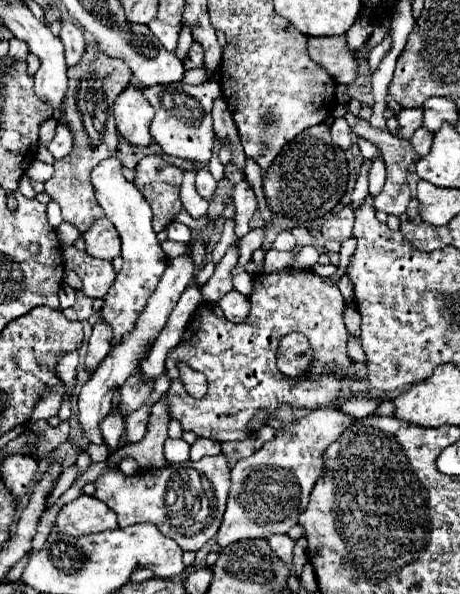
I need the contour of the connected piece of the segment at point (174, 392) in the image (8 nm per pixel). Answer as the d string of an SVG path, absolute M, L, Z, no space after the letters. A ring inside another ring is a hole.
M283 268L269 276L255 276L255 290L249 302L251 314L243 324L233 324L219 316L209 316L209 306L199 306L181 342L169 350L165 358L167 376L171 380L171 386L165 392L169 416L179 420L183 430L191 430L199 438L211 438L217 442L249 438L251 434L247 432L247 422L263 408L275 412L281 404L307 410L325 406L339 398L339 382L351 366L347 356L349 334L343 324L345 300L337 286L325 284L323 278L317 276L311 268L295 270L295 274L289 268ZM291 332L305 334L311 342L311 348L315 350L311 376L305 380L287 378L275 364L277 344ZM177 360L183 360L193 370L207 376L209 390L201 400L195 400L185 392L179 380Z

